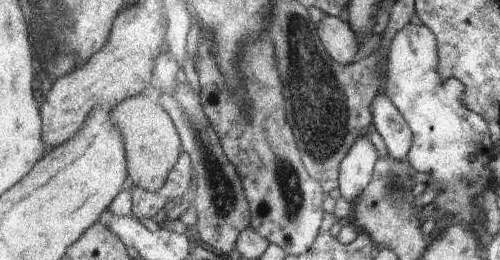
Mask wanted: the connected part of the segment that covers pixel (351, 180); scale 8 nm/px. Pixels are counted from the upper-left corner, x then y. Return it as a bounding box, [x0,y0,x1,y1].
[340,136,376,205]

